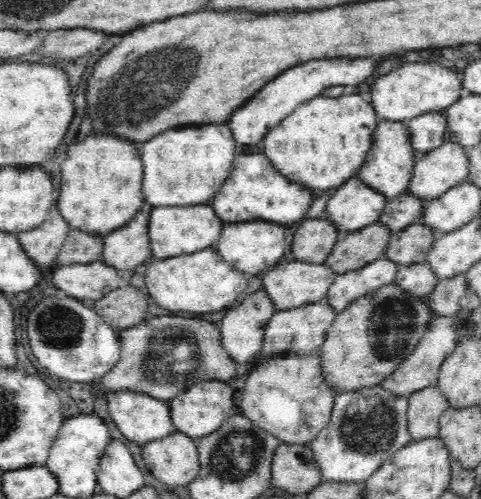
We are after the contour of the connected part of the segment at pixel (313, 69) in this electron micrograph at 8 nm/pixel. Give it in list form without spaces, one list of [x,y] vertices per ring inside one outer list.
[[[335,58],[335,60],[313,60],[285,70],[281,76],[267,82],[243,108],[239,107],[239,110],[233,112],[227,120],[229,130],[233,131],[233,139],[241,146],[238,148],[239,154],[246,156],[259,154],[257,144],[265,138],[269,130],[281,122],[281,118],[289,116],[301,102],[317,97],[330,86],[361,84],[371,76],[373,68],[379,62],[381,60],[371,60],[371,58]]]

